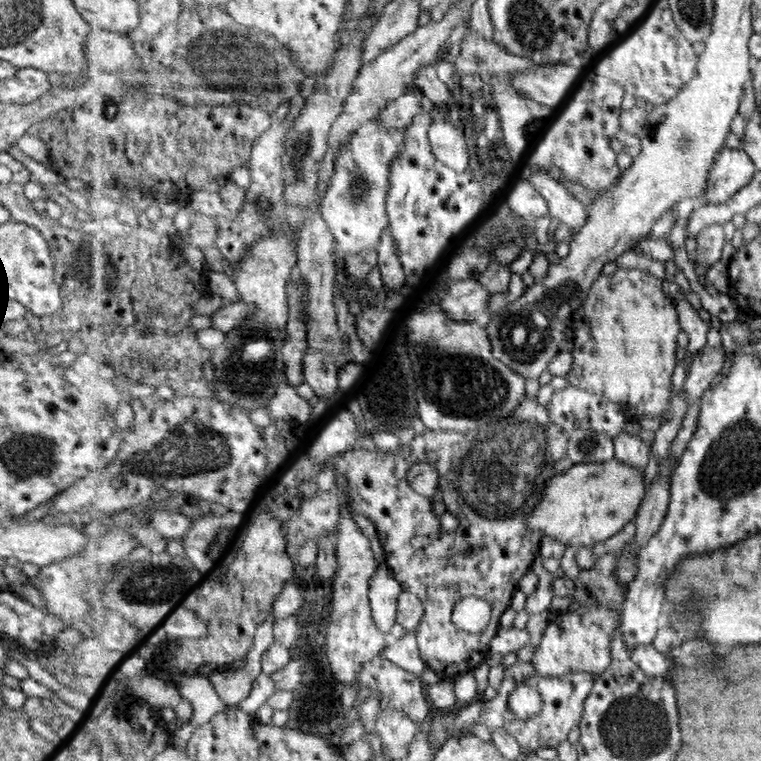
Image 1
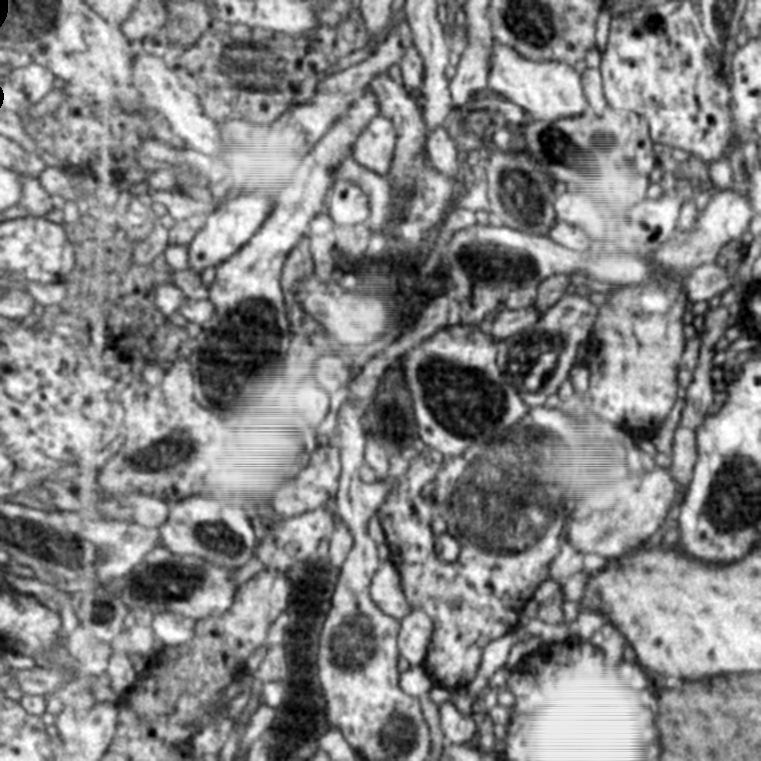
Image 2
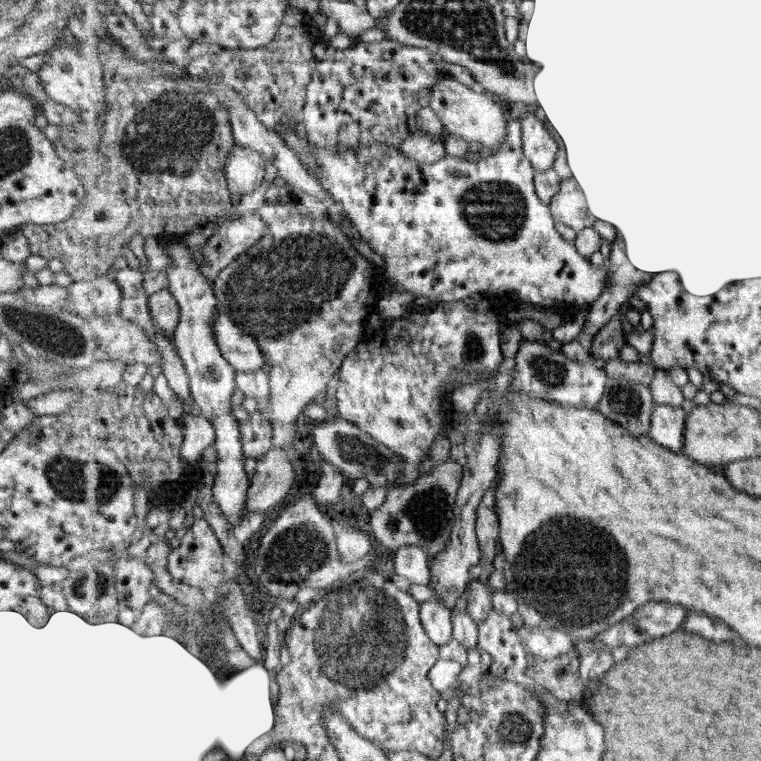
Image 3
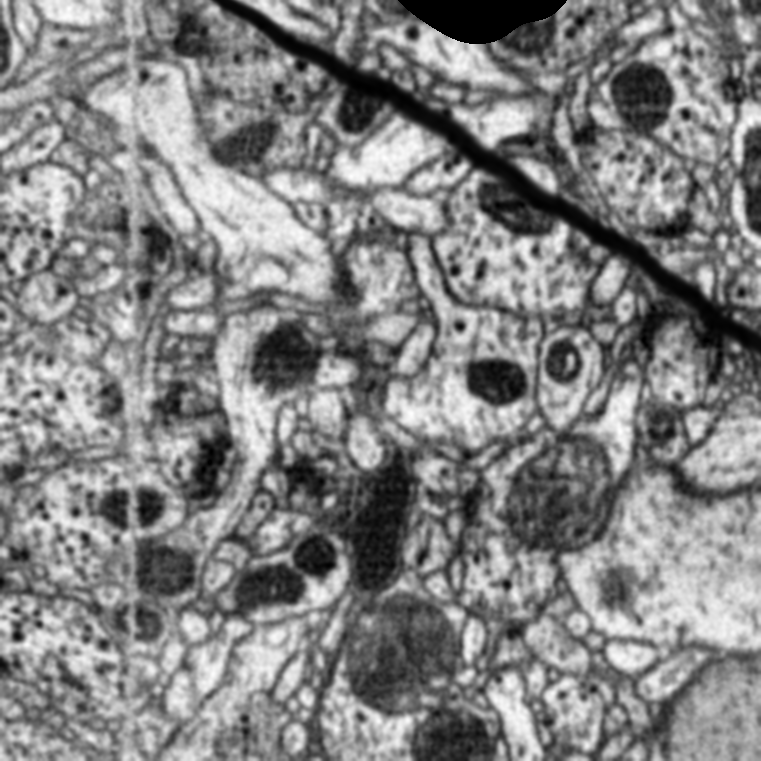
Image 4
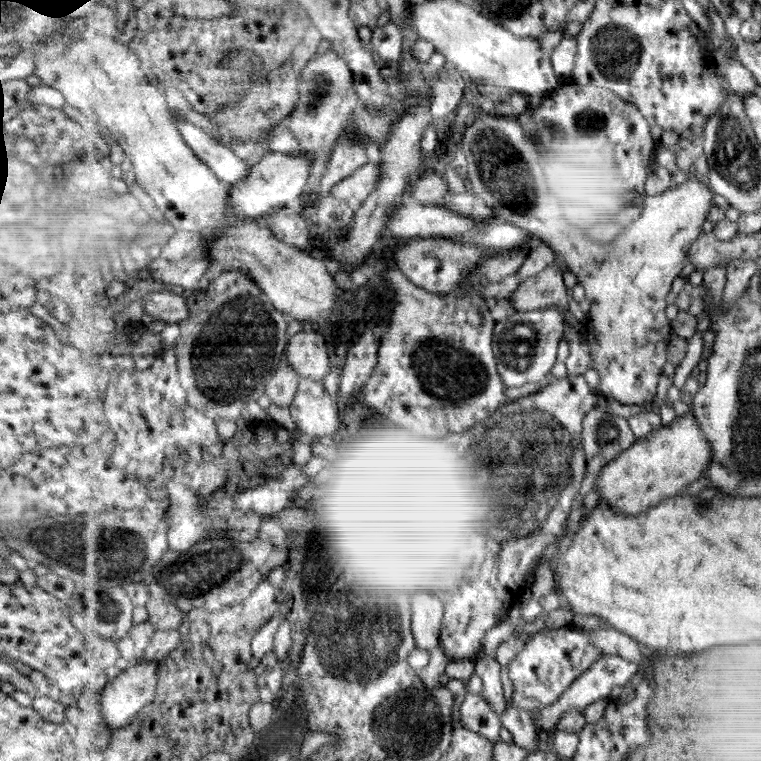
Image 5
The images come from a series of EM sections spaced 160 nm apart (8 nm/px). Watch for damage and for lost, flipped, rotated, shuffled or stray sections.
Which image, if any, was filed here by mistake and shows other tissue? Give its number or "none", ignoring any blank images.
none

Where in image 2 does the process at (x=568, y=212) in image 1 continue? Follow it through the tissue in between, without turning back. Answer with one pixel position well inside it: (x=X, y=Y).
(x=575, y=206)

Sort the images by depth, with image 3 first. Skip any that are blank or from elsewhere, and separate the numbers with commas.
3, 4, 5, 2, 1

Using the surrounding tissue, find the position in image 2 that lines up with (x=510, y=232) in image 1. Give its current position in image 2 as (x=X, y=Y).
(x=535, y=262)

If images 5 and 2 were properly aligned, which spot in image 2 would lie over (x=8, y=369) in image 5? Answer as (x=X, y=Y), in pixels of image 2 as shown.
(x=13, y=366)

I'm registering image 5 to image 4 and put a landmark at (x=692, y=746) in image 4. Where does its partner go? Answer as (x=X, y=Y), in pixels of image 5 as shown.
(x=649, y=728)

